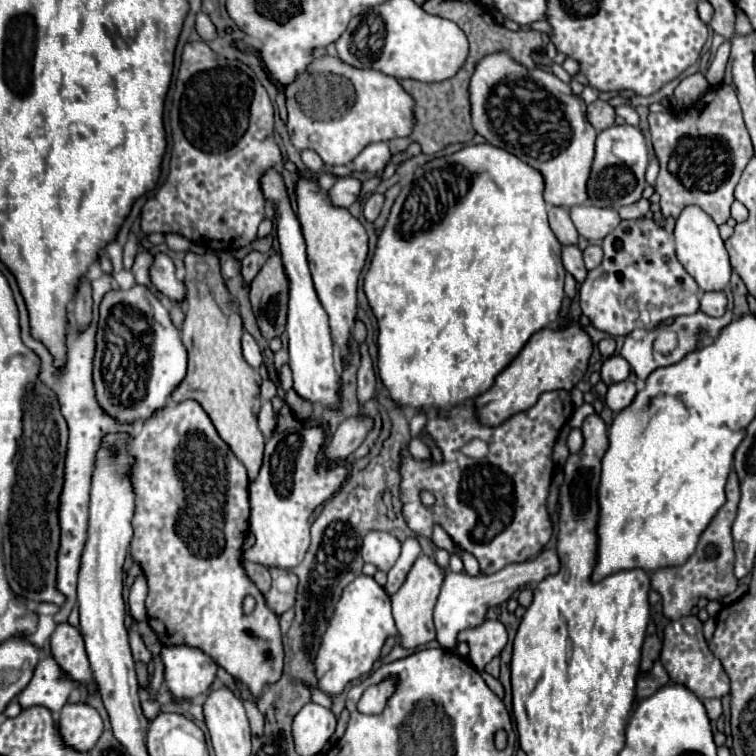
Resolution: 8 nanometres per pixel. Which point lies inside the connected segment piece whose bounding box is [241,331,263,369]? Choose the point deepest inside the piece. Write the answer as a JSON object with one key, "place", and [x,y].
{"place":[251,352]}

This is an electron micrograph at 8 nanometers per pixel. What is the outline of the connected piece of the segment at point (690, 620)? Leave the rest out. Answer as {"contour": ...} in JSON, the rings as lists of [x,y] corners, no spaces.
{"contour":[[[693,615],[681,617],[679,621],[669,621],[665,625],[661,663],[667,669],[673,683],[687,687],[699,699],[705,699],[705,697],[721,699],[723,695],[729,693],[729,677],[721,667],[719,659],[707,647],[707,641],[703,637],[703,623]]]}

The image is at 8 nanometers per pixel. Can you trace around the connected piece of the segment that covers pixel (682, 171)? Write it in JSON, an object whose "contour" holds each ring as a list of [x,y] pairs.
{"contour":[[[721,83],[711,87],[695,105],[681,113],[649,113],[649,131],[661,163],[655,183],[655,191],[661,195],[661,213],[677,219],[683,207],[697,205],[711,215],[717,225],[725,223],[731,217],[729,207],[735,201],[733,189],[753,157],[753,145],[743,123],[735,89]]]}

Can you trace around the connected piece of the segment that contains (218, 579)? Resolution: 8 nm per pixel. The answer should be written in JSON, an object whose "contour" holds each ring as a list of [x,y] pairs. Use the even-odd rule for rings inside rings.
{"contour":[[[193,399],[167,403],[163,409],[159,409],[159,413],[153,413],[143,423],[141,433],[131,441],[129,451],[135,457],[133,487],[137,497],[129,551],[133,561],[143,569],[149,585],[145,607],[151,629],[157,633],[163,645],[189,645],[201,649],[219,667],[241,679],[255,697],[259,697],[263,687],[275,683],[281,677],[283,645],[277,615],[271,613],[263,593],[253,585],[241,565],[241,547],[249,533],[249,479],[243,463],[219,437],[203,407]],[[185,477],[191,477],[191,523],[181,517],[181,511],[187,505],[187,493],[181,481]],[[245,595],[253,595],[257,601],[249,615],[243,613]]]}

